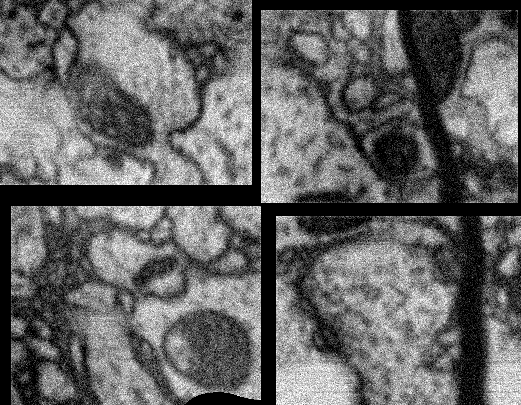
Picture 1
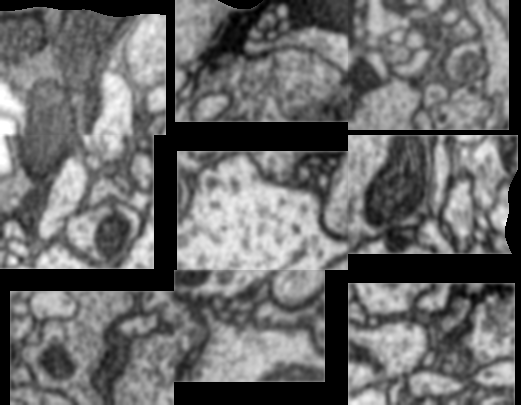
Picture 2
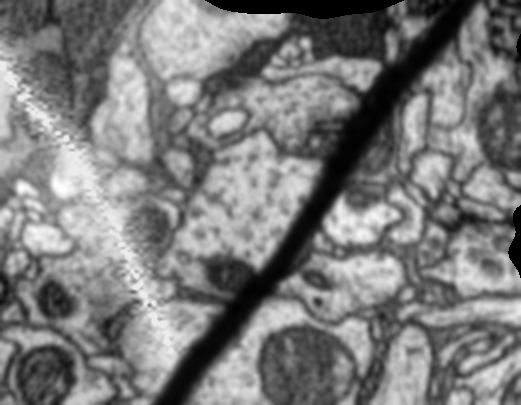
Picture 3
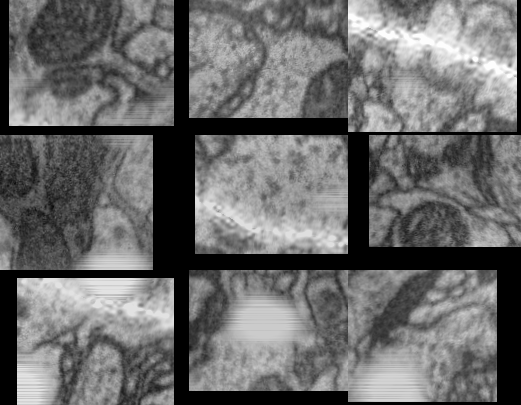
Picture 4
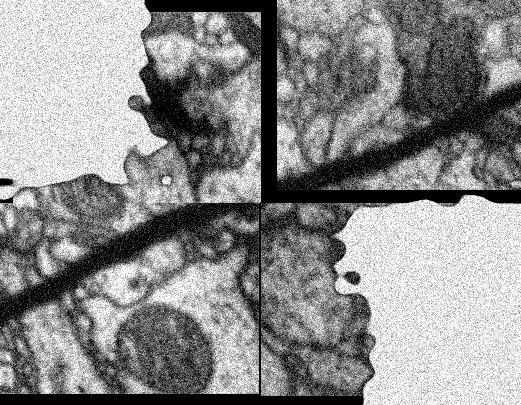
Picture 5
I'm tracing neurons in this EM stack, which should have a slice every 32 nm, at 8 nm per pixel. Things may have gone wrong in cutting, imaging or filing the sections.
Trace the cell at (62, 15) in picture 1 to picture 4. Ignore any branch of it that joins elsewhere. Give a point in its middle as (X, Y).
(306, 340)

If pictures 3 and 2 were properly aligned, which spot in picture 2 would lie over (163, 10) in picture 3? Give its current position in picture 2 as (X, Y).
(149, 24)

